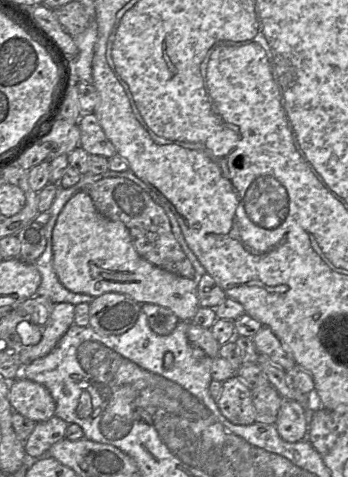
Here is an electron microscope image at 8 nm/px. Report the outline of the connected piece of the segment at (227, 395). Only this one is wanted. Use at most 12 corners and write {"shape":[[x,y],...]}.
{"shape":[[236,374],[217,406],[232,424],[255,422],[252,391]]}

